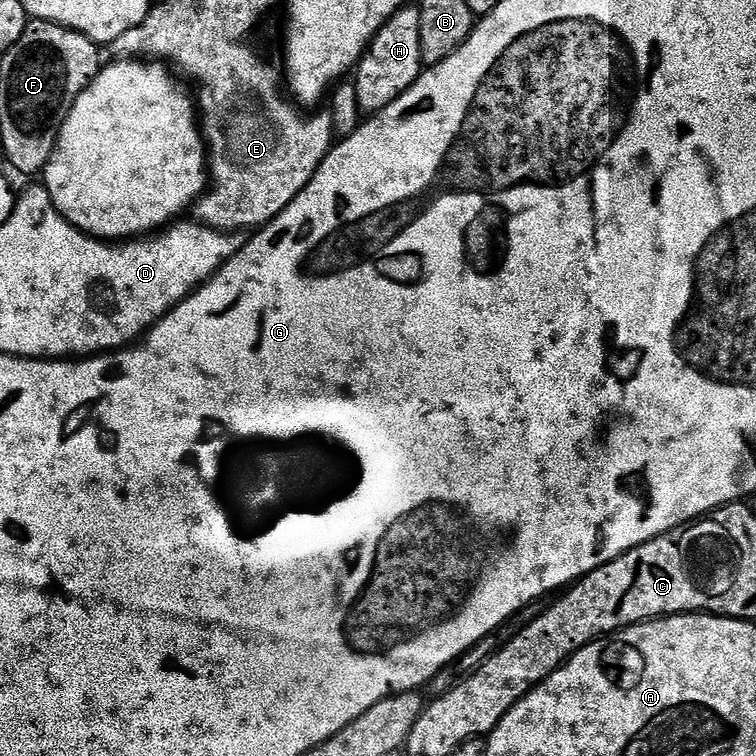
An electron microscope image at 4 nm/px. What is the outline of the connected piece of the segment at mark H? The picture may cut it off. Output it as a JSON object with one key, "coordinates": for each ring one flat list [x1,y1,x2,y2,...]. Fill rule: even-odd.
{"coordinates":[[405,6,391,16,378,30,376,37,368,43,368,49,354,69,354,83,358,90,358,106,361,113,375,114,390,106,424,71,422,58,422,14,419,7]]}

